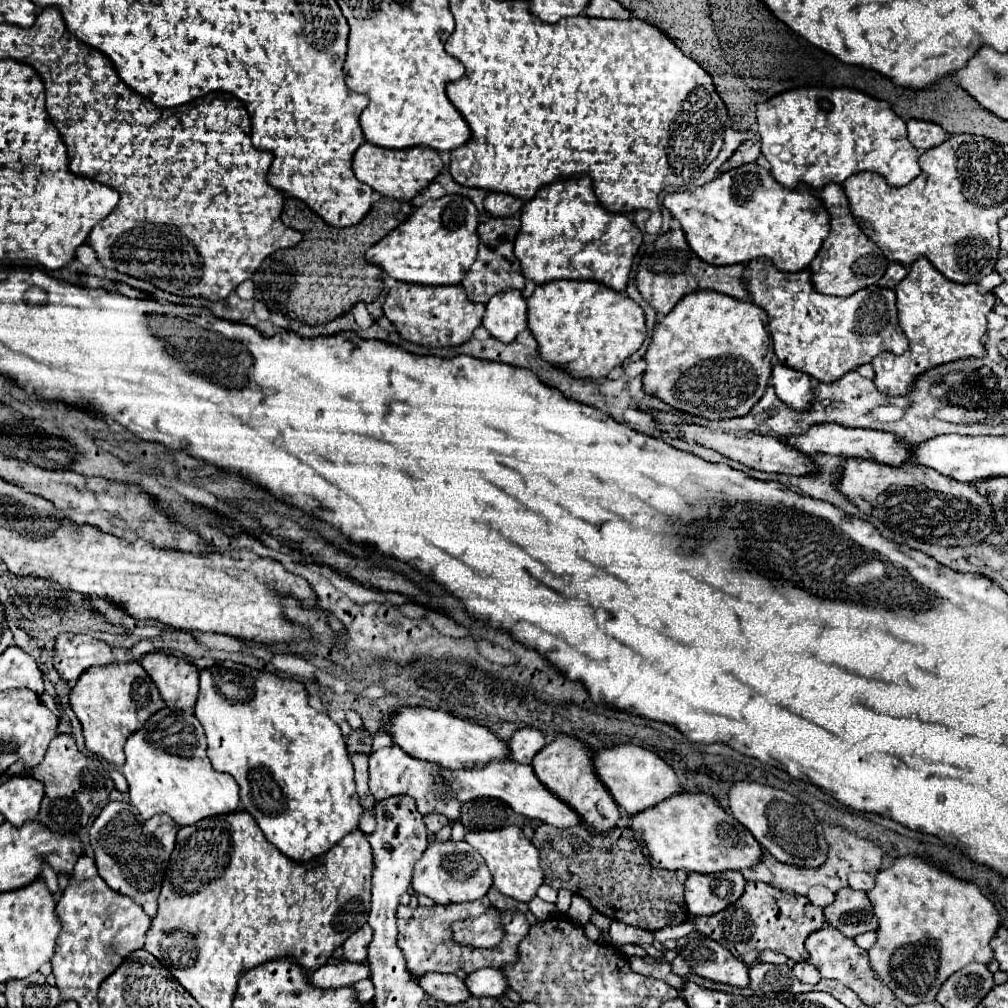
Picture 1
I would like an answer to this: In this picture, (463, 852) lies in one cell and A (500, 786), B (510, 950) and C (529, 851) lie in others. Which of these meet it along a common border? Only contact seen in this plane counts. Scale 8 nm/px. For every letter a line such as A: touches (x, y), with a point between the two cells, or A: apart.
A: apart
B: touches (460, 902)
C: touches (483, 860)

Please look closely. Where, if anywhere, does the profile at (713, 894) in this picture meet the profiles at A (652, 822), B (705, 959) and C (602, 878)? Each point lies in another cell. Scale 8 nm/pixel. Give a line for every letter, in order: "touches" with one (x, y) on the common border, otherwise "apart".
A: touches (714, 872)
B: apart
C: touches (684, 895)

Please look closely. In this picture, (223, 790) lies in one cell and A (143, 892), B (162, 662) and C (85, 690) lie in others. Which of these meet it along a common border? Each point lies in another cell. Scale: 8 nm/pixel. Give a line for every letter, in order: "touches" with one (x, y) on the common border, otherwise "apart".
A: touches (160, 814)
B: touches (179, 710)
C: touches (133, 733)

